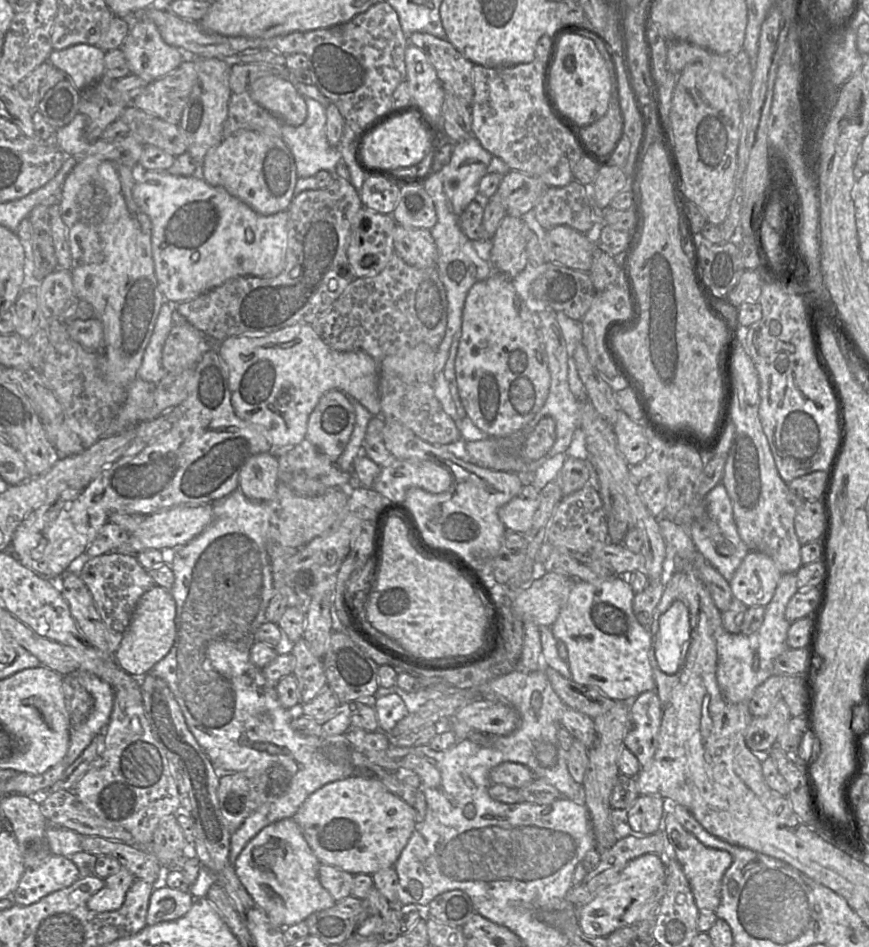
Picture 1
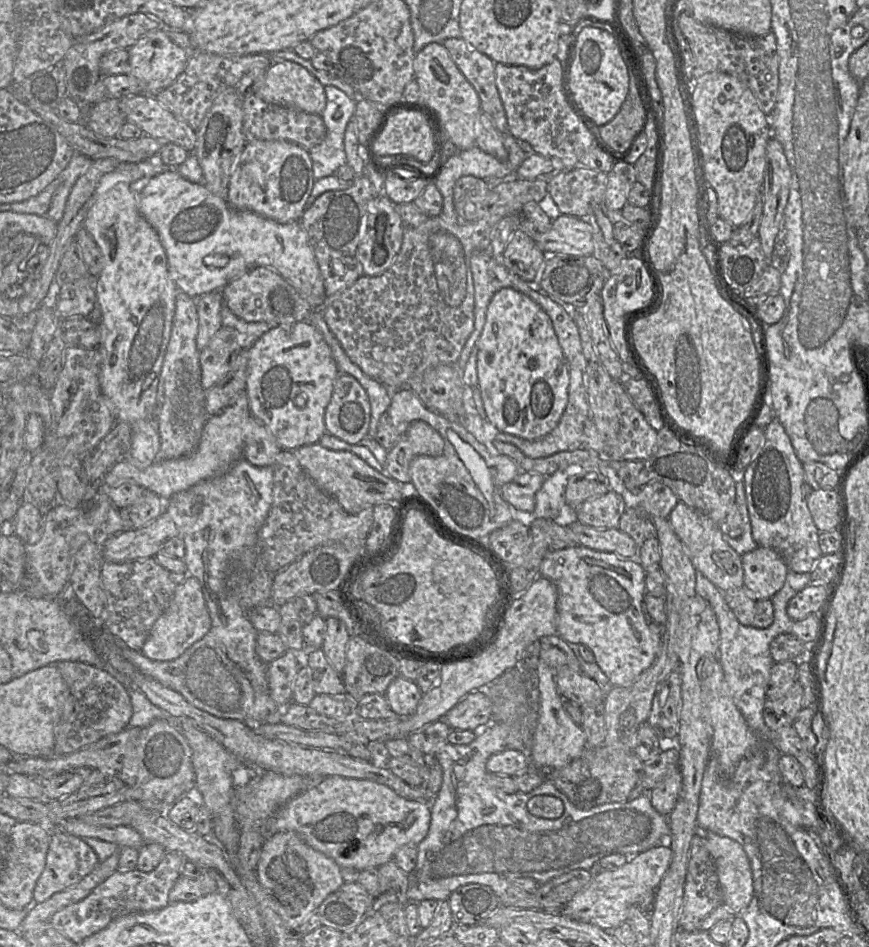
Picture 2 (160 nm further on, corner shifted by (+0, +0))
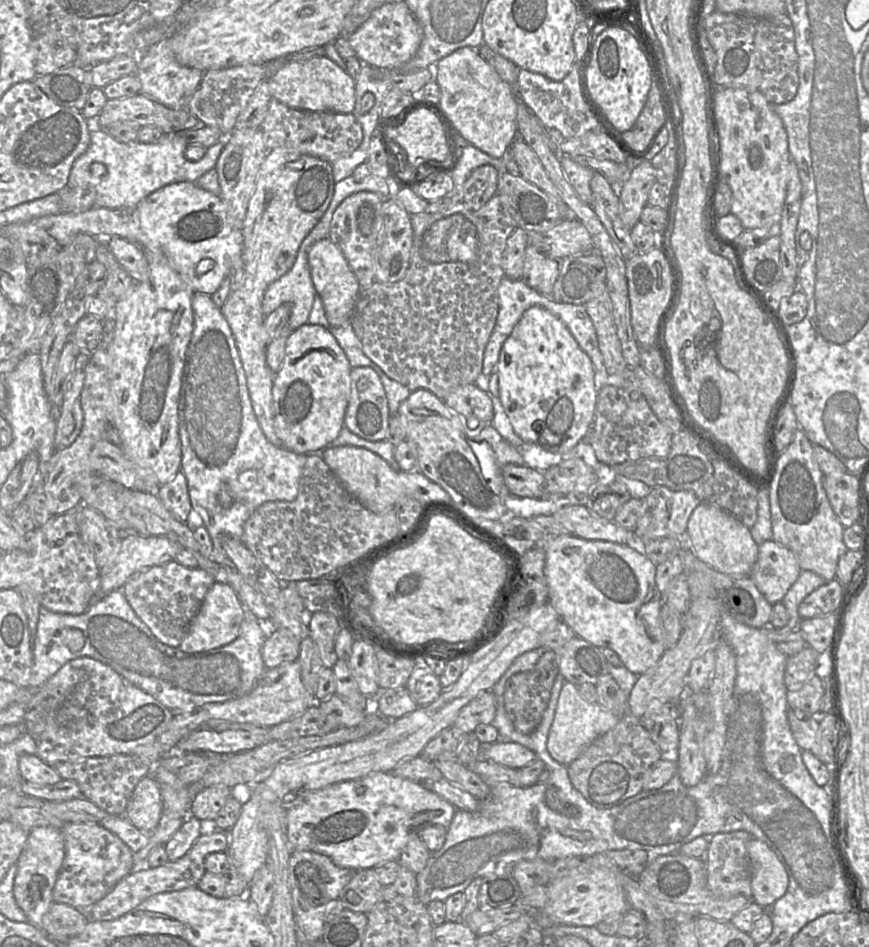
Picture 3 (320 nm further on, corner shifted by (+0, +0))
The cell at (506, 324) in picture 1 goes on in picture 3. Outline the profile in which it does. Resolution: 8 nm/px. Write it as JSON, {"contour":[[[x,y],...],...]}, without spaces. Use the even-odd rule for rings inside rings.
{"contour":[[[533,306],[523,313],[502,346],[496,372],[498,398],[524,442],[564,454],[591,431],[598,397],[594,365],[567,326],[547,309]]]}

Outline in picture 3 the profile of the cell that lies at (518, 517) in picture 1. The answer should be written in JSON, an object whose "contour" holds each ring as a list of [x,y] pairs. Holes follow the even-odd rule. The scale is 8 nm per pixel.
{"contour":[[[525,465],[502,466],[502,478],[509,493],[519,497],[540,498],[544,495],[544,472]]]}

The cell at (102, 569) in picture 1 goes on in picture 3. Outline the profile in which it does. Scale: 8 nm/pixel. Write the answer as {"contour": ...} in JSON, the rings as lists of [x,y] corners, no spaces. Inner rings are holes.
{"contour":[[[173,560],[132,574],[121,590],[155,638],[168,646],[179,647],[187,636],[190,622],[199,612],[205,595],[215,582],[213,575],[206,570],[187,568]]]}

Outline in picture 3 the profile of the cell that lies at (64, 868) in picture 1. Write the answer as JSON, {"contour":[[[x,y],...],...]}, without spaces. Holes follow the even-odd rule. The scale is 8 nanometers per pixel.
{"contour":[[[71,822],[62,827],[65,857],[53,889],[53,901],[82,910],[103,899],[131,873],[134,853],[116,834],[97,823]]]}

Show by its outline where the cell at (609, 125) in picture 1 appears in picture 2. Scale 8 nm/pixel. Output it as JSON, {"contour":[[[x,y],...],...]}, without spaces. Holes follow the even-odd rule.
{"contour":[[[630,77],[629,92],[620,110],[608,123],[598,128],[598,136],[609,148],[628,154],[633,141],[643,131],[647,119],[643,89]]]}

